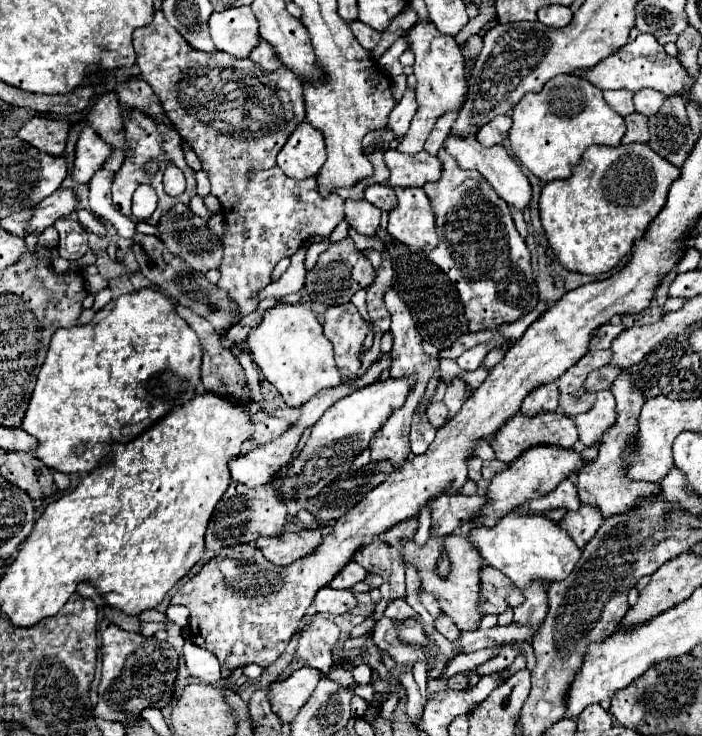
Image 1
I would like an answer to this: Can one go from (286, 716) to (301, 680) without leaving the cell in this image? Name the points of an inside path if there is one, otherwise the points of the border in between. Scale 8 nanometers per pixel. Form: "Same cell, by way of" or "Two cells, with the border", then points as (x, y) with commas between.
Same cell, by way of (291, 711), (294, 696)

